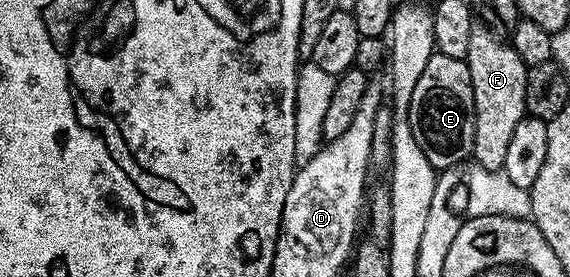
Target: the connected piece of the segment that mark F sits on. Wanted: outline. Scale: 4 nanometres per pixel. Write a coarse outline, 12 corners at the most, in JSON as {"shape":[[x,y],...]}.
{"shape":[[472,24],[474,164],[502,170],[529,66]]}

